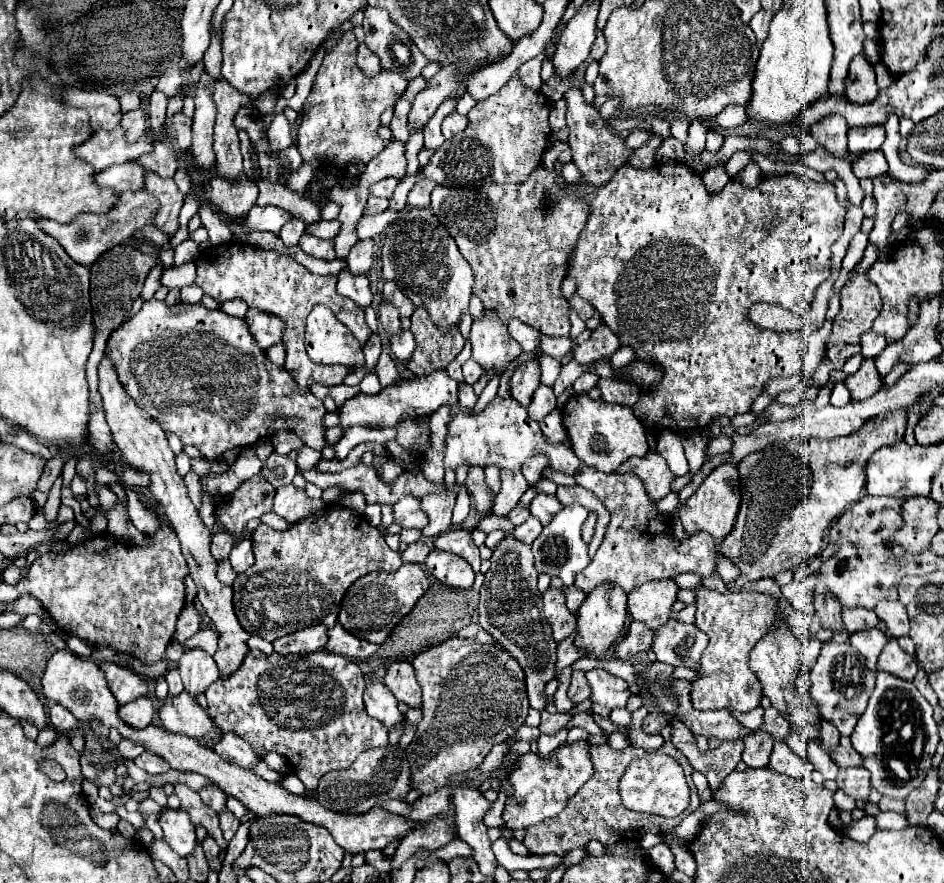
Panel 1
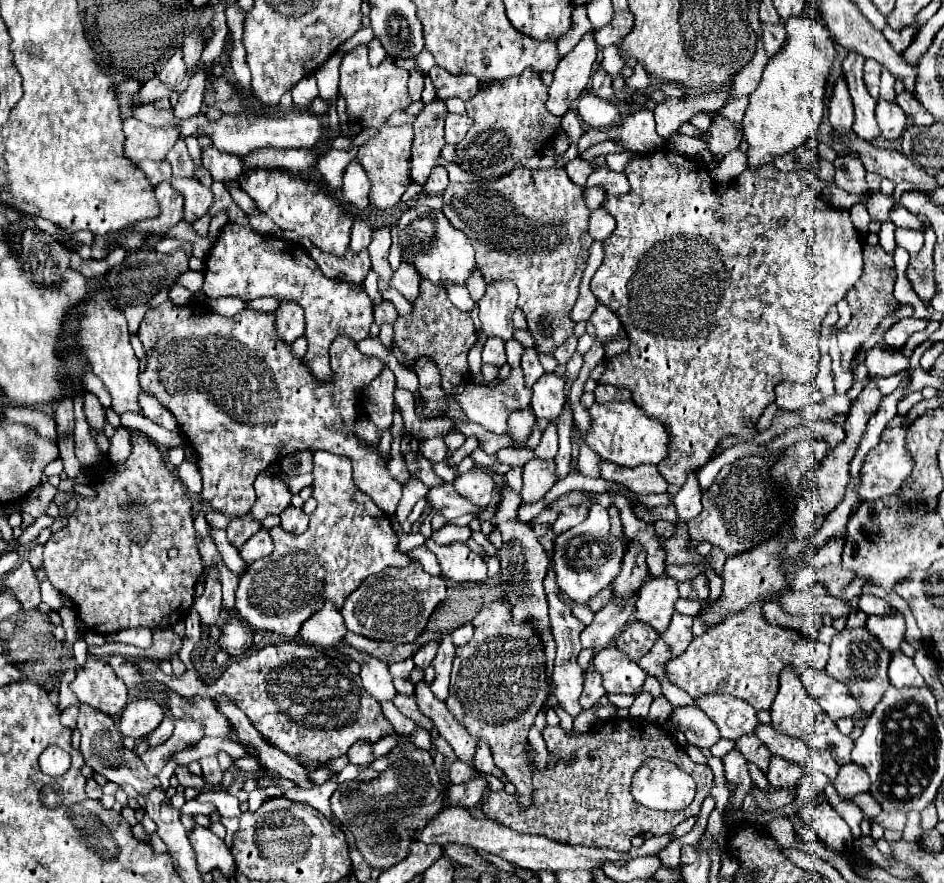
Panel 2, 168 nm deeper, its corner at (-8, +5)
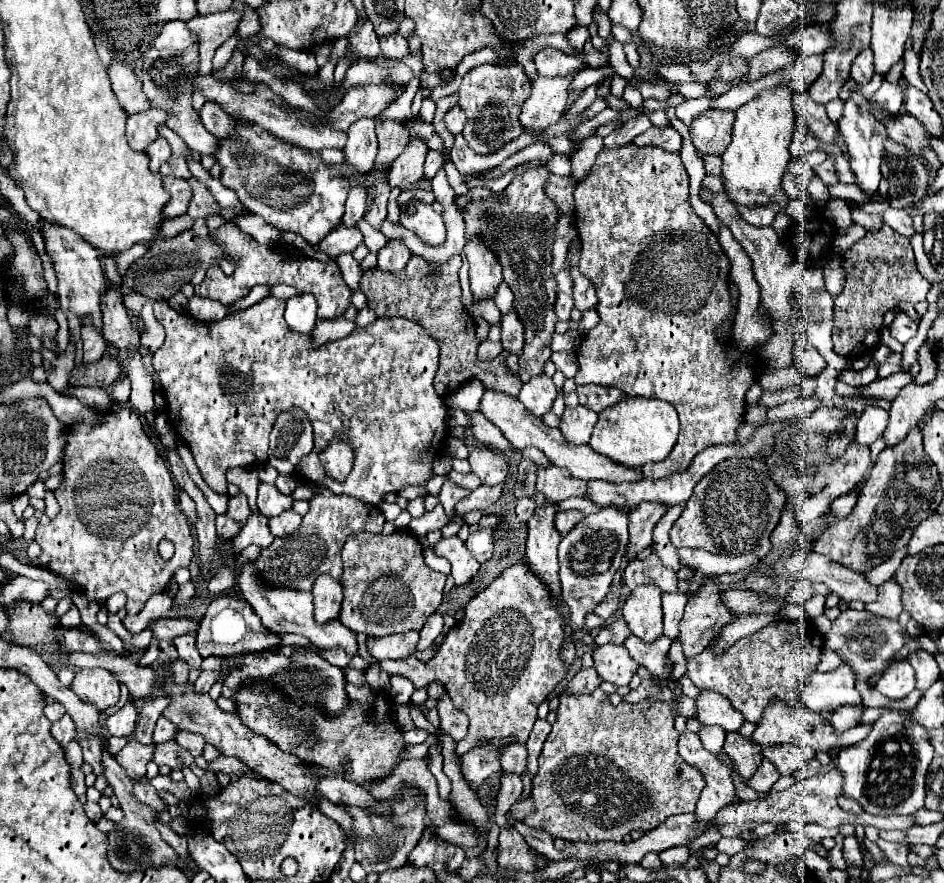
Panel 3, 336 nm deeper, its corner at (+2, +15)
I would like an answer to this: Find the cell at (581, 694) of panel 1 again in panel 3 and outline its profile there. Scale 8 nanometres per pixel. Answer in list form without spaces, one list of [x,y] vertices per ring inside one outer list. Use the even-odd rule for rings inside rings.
[[[581,669],[569,683],[567,683],[567,695],[581,695],[581,693],[593,693],[603,679],[597,675],[595,669]]]

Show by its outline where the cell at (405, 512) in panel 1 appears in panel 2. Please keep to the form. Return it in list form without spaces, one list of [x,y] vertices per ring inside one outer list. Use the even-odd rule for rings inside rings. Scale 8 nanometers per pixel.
[[[443,483],[439,487],[431,487],[427,493],[427,517],[433,515],[443,515],[447,521],[453,521],[465,513],[481,513],[483,509],[473,507],[471,503],[465,503],[465,499],[461,499],[459,495],[453,495],[453,487],[451,483]]]

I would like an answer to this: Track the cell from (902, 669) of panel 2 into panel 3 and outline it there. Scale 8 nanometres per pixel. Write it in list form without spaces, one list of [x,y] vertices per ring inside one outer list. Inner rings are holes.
[[[907,661],[891,663],[879,679],[877,691],[889,701],[901,701],[915,689],[915,669]]]

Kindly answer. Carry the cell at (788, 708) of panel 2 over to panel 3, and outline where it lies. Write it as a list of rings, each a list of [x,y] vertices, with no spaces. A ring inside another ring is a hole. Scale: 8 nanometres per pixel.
[[[771,701],[771,705],[767,707],[767,713],[763,715],[763,721],[761,725],[757,725],[757,729],[753,731],[751,735],[751,741],[757,743],[761,749],[767,749],[767,747],[775,747],[775,745],[799,745],[803,747],[803,741],[807,741],[809,747],[813,747],[815,751],[825,751],[829,753],[829,749],[835,745],[835,743],[841,743],[841,745],[855,745],[859,741],[863,741],[869,731],[873,729],[873,723],[865,723],[865,725],[859,725],[855,729],[849,729],[847,733],[843,735],[837,735],[829,723],[823,723],[823,719],[819,717],[819,713],[813,713],[813,711],[793,711],[787,703],[781,703],[781,701]]]

